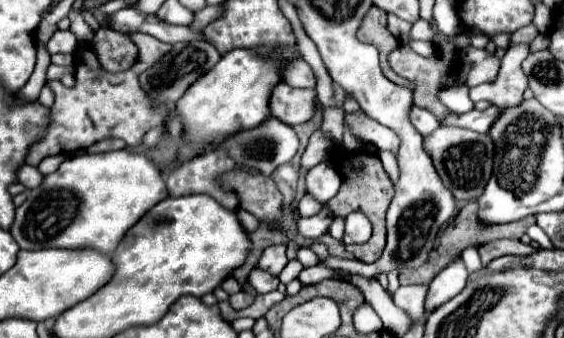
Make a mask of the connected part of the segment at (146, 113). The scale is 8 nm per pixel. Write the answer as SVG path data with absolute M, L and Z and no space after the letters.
M133 33L131 39L139 47L139 59L131 69L123 73L109 73L99 65L91 49L81 47L75 71L75 87L67 89L60 81L47 81L47 85L55 93L55 103L49 109L49 125L43 137L35 145L31 145L31 153L27 153L25 157L27 165L37 167L39 161L49 155L73 153L77 149L87 149L97 141L113 137L123 139L129 147L135 147L143 143L143 135L151 127L161 125L163 109L167 109L167 103L163 103L161 107L151 105L151 97L147 97L147 93L143 93L139 85L139 75L155 65L155 61L159 61L159 57L163 57L163 53L171 49L171 45L145 33Z

